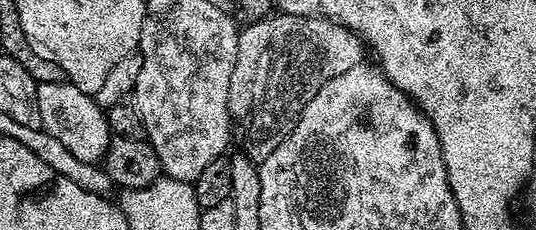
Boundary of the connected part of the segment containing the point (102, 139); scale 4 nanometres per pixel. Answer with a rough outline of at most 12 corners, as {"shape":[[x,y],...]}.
{"shape":[[69,82],[38,86],[42,131],[98,164],[112,133],[94,96]]}

